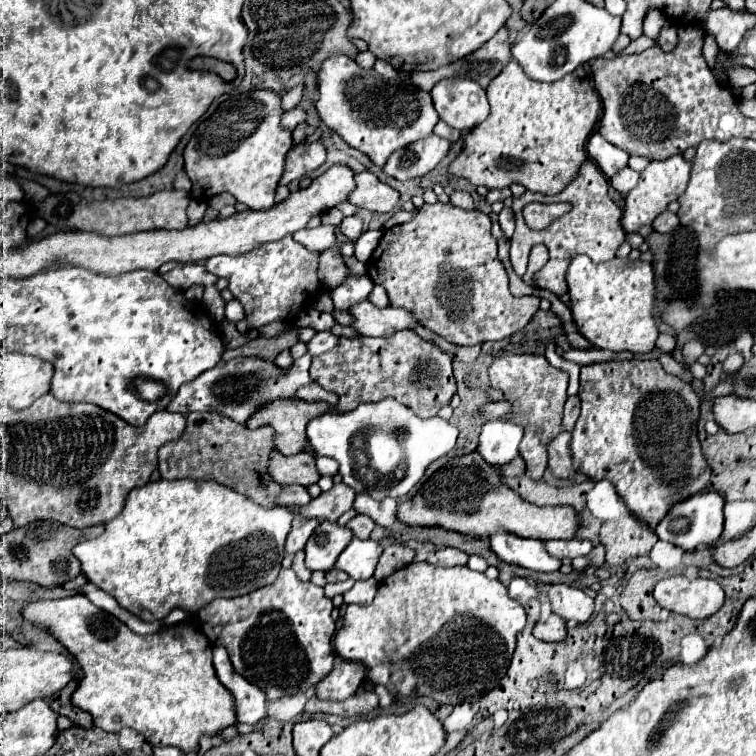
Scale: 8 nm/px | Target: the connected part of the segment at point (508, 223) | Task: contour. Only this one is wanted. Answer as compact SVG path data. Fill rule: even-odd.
M504 207L504 209L500 211L498 221L500 221L502 229L504 229L504 235L506 235L506 237L512 237L512 233L514 233L514 215L512 215L512 209L510 209L510 207Z

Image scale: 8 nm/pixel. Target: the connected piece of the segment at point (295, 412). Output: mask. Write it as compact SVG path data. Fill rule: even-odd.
M278 399L270 405L262 405L246 421L248 429L258 429L262 425L272 425L276 431L274 447L284 455L294 455L306 449L306 425L310 419L332 411L324 401L300 401L300 399Z

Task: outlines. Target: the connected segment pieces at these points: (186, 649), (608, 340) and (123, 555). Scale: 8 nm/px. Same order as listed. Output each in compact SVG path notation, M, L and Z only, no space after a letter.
M72 595L62 599L34 599L22 607L24 621L54 635L78 661L82 679L72 693L72 705L88 711L94 719L94 727L118 733L124 727L132 727L144 733L146 741L154 747L180 747L190 751L198 745L202 735L214 735L216 731L236 723L234 699L228 689L216 679L212 667L212 645L200 627L192 623L178 623L162 627L152 635L136 635L114 615L98 609L86 595Z
M578 255L570 261L566 271L570 311L578 331L598 349L614 353L632 351L648 353L654 349L658 327L654 319L654 271L650 263L612 259L606 263L592 263L590 257Z
M160 479L160 481L150 481L144 487L136 487L134 491L130 491L122 513L106 523L104 533L100 537L96 537L96 539L88 539L88 541L78 543L72 551L80 559L82 573L86 575L86 579L90 583L98 585L108 595L112 595L122 609L134 613L142 621L162 621L176 607L182 609L182 611L188 611L188 613L196 613L196 611L200 611L202 607L206 607L210 601L214 601L218 597L226 597L226 599L228 597L240 597L240 595L250 593L252 589L258 589L258 587L274 583L278 573L280 573L280 567L282 567L284 541L286 541L288 531L290 531L292 519L294 519L294 513L288 511L286 507L262 507L262 505L254 503L252 499L244 497L242 493L238 493L234 489L228 489L228 487L224 487L220 483L214 483L214 481L194 481L194 479L166 481L166 479Z

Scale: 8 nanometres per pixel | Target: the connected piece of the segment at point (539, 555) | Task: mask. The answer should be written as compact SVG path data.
M498 529L492 535L488 535L490 539L490 549L506 563L514 563L526 569L534 569L534 571L558 571L560 569L560 559L550 557L542 543L538 539L524 539L524 537L516 537L514 533L506 531L506 529Z

